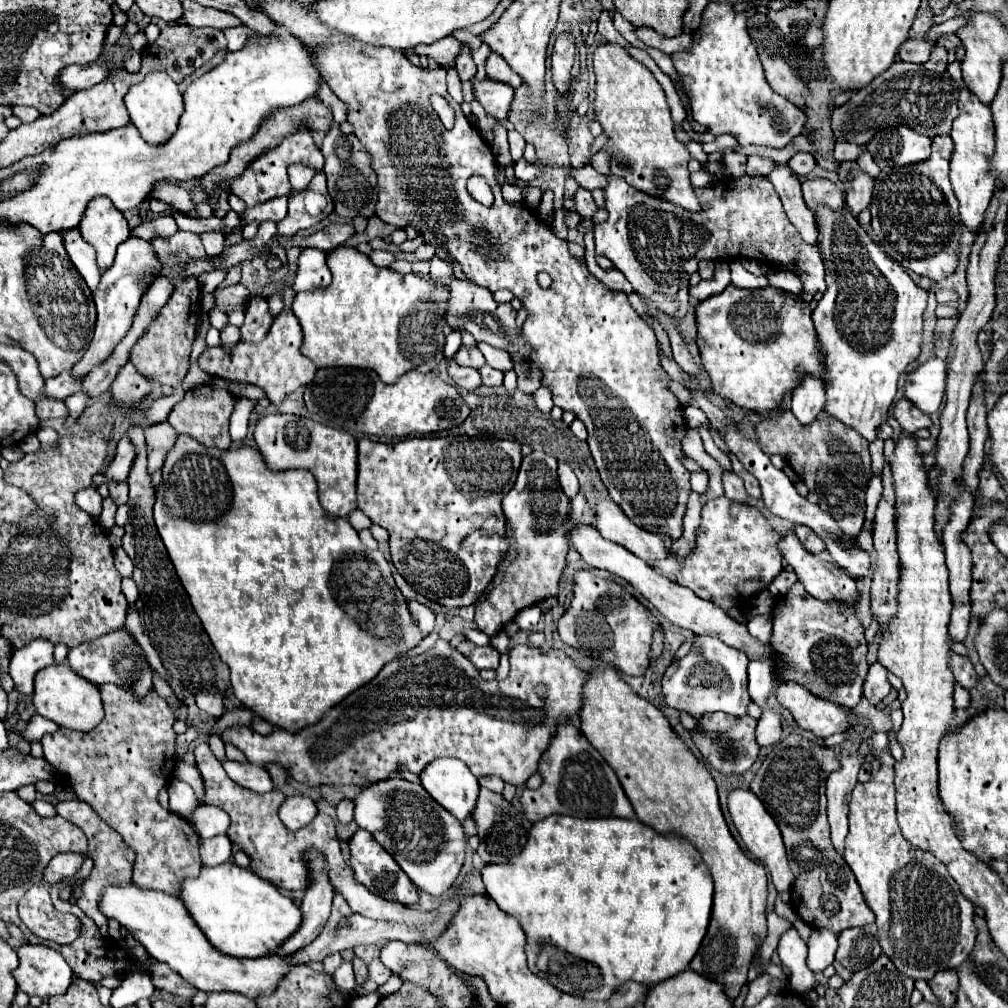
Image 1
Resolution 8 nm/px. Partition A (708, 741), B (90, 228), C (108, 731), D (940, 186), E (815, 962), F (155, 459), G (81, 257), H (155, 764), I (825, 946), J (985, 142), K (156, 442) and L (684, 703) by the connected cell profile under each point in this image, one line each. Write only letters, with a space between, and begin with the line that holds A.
A
B
C H
D
E I
F K
G
J
L

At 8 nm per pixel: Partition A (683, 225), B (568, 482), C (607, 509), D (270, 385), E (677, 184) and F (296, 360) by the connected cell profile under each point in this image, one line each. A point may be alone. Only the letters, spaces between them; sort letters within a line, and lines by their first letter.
A
B
C
D F
E

